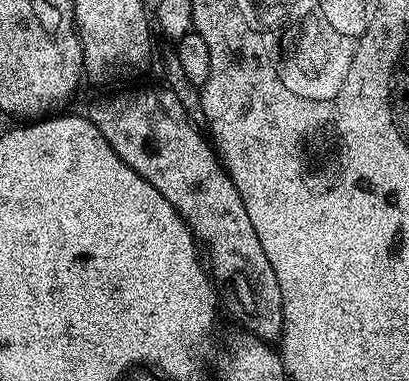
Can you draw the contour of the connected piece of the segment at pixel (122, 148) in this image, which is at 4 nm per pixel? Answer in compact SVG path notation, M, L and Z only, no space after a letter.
M136 87L121 88L124 89L121 93L108 91L105 92L108 93L105 97L94 98L86 110L88 120L94 123L94 127L98 127L98 131L102 131L106 143L114 147L118 159L138 171L138 175L142 175L142 179L146 179L150 187L165 196L170 205L182 215L184 222L192 228L193 237L206 250L211 276L219 282L222 289L224 284L224 289L232 300L232 309L240 316L241 323L248 328L247 332L262 341L279 342L284 333L282 287L278 283L274 267L270 267L270 259L266 259L266 251L262 251L262 242L250 224L250 215L246 215L242 195L238 195L238 187L225 169L224 162L218 156L211 140L188 118L182 103L178 103L178 95L174 95L172 89L132 88Z

